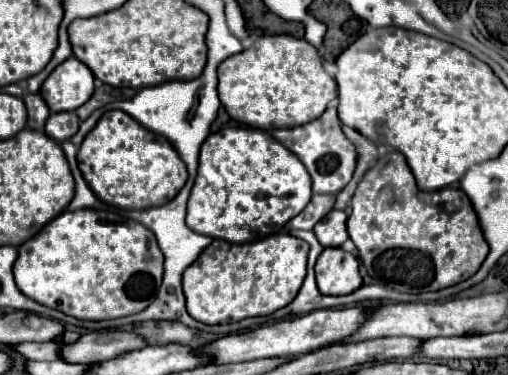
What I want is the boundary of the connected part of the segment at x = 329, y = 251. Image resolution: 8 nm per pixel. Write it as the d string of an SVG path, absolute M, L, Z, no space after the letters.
M326 247L316 261L316 283L322 295L346 295L362 285L358 257L340 247Z

